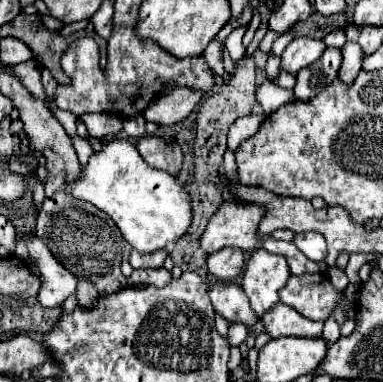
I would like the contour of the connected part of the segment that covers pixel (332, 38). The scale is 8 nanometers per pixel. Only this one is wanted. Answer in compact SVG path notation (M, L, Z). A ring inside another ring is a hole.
M336 29L336 31L330 31L324 39L326 47L342 47L346 43L346 35L344 35L344 29Z

